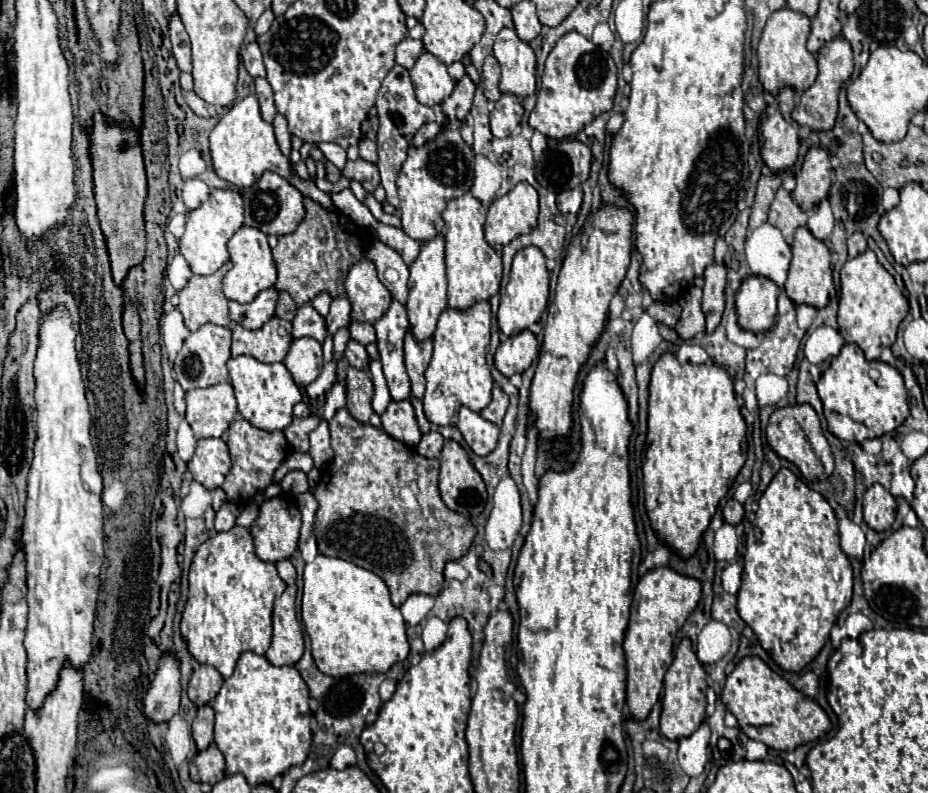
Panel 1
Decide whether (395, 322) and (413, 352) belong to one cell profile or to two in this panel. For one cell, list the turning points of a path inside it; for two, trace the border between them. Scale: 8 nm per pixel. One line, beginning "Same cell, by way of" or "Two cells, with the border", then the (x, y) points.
Two cells, with the border (409, 330), (405, 334), (404, 363), (410, 380), (411, 398)

